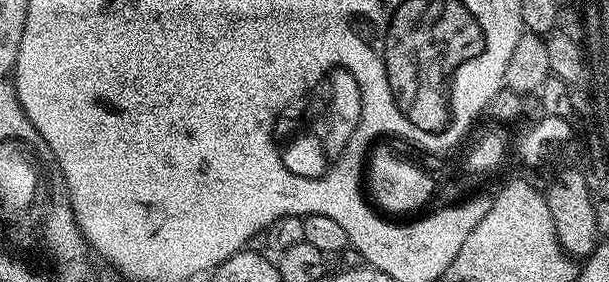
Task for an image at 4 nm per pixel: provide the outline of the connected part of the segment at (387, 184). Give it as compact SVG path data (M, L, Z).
M385 131L384 134L375 137L366 161L359 164L363 197L367 197L371 205L375 205L375 213L379 213L383 221L391 221L391 217L395 217L399 225L415 222L415 207L427 197L431 189L431 183L425 175L407 167L407 156L403 153L407 149L419 151L419 144L421 142L412 137Z

